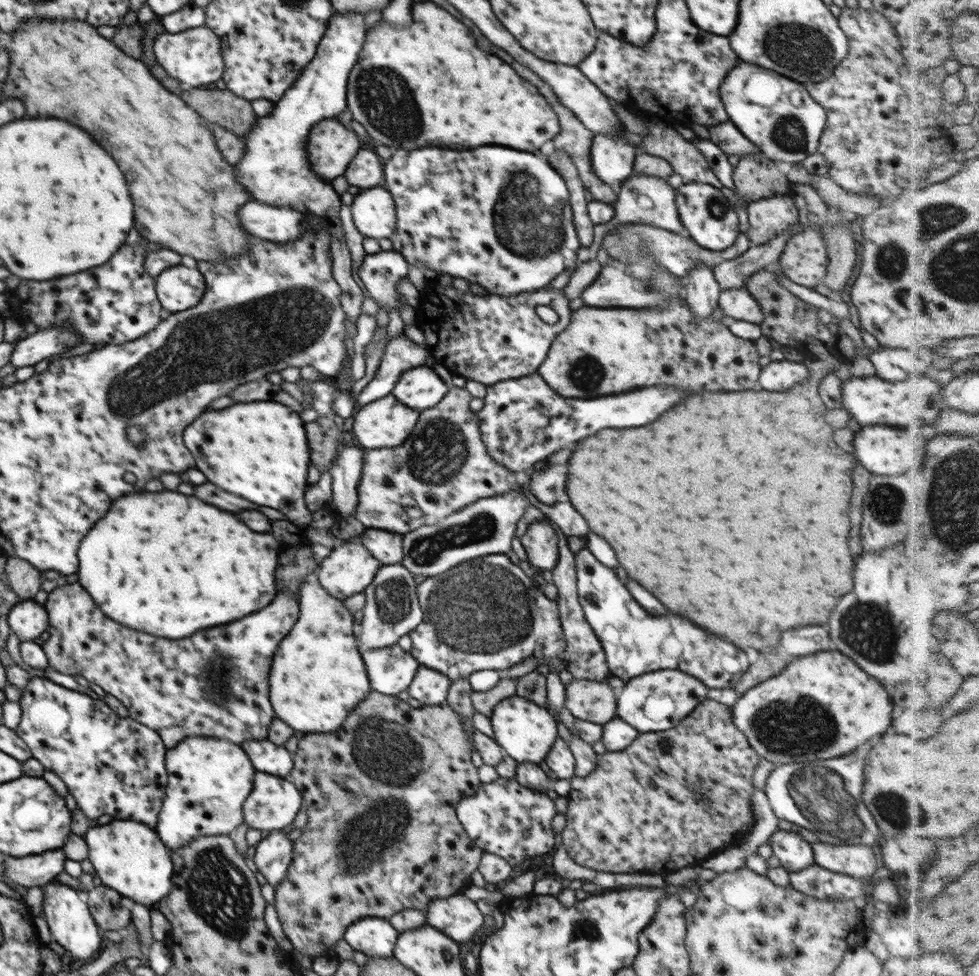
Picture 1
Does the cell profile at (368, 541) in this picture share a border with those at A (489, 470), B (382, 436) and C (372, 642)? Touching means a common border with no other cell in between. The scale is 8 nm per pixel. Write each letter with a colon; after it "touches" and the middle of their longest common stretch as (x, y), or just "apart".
A: touches (384, 529)
B: apart
C: touches (390, 563)

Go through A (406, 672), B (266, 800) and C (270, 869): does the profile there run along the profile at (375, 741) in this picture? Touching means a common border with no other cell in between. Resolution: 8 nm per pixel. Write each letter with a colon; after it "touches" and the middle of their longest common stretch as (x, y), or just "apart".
A: touches (383, 693)
B: touches (298, 790)
C: touches (289, 864)

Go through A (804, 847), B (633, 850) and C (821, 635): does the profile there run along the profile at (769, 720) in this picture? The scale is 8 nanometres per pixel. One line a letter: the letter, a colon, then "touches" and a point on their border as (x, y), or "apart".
A: apart
B: touches (743, 733)
C: touches (814, 652)

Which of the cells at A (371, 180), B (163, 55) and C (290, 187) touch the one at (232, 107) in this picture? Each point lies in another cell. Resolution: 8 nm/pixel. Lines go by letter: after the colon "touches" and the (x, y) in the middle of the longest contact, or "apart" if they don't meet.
A: apart
B: touches (198, 87)
C: touches (252, 126)

